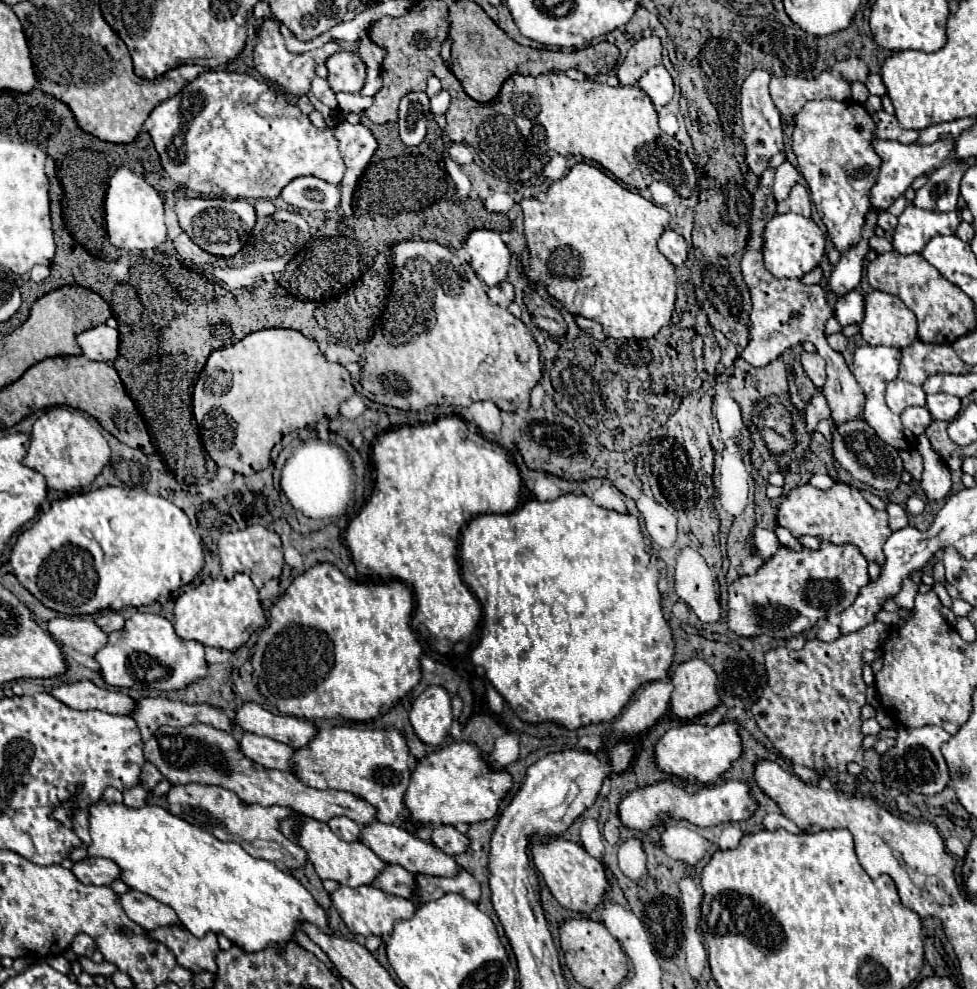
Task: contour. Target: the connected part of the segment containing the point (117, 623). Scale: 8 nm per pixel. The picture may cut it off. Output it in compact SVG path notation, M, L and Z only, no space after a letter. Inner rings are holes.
M107 612L107 614L101 614L101 616L97 616L97 626L101 628L101 630L105 630L107 634L111 634L111 632L115 632L115 630L121 630L123 628L123 624L125 624L125 618L119 614L119 612Z

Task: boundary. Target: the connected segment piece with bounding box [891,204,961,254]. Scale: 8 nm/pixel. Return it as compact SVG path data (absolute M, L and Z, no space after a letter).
M909 204L899 216L891 244L899 254L915 254L921 252L933 236L955 234L959 222L959 210L935 214Z

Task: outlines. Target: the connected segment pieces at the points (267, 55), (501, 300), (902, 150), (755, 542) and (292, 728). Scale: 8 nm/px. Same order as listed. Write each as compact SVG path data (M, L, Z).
M269 18L263 22L259 34L257 34L257 46L255 46L255 68L257 72L269 80L277 90L281 90L283 94L291 94L291 96L305 96L309 92L309 86L311 86L311 80L315 78L315 66L317 64L323 64L331 54L335 52L341 52L341 46L331 40L327 44L323 44L321 48L317 50L311 50L311 52L305 52L305 54L291 54L287 52L285 48L285 40L279 32L279 22L275 18Z
M501 282L501 286L493 286L487 288L487 296L493 304L499 306L509 306L509 302L513 300L513 286L509 282Z
M873 140L873 150L877 152L877 156L881 158L881 170L879 170L879 178L873 184L871 192L869 192L869 200L873 208L879 210L887 210L895 198L903 196L903 192L911 186L911 182L917 176L923 176L927 172L933 172L935 168L939 168L943 164L943 160L951 154L953 150L953 142L951 140L937 140L933 144L901 144L901 142L889 142L889 140Z
M753 528L751 532L751 546L755 546L755 554L759 558L769 558L777 552L777 548L781 546L777 536L773 534L773 530L765 530L765 528Z
M253 702L243 704L237 710L233 722L241 726L245 732L267 736L293 748L307 746L317 736L317 728L313 722L299 720L295 716L277 716Z

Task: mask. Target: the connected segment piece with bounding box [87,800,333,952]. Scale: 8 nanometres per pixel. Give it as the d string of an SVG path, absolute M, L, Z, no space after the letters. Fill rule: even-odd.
M99 800L89 808L89 814L89 830L93 840L87 848L89 856L113 860L121 868L121 880L131 890L149 894L155 900L171 906L181 924L197 938L213 932L227 936L245 952L265 950L269 944L275 946L277 952L285 952L285 946L295 942L295 930L299 930L299 926L305 922L315 924L325 934L333 934L327 912L315 902L315 898L297 878L293 878L289 872L283 872L269 860L249 856L237 842L221 842L209 832L173 816L161 806L147 804L143 808L127 808L125 804L107 804Z

